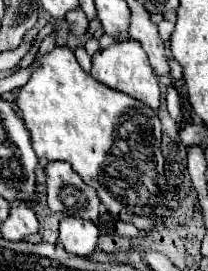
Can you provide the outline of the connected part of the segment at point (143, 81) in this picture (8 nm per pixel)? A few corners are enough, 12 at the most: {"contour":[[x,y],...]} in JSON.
{"contour":[[122,39],[92,55],[90,75],[154,111],[158,79],[146,51]]}

